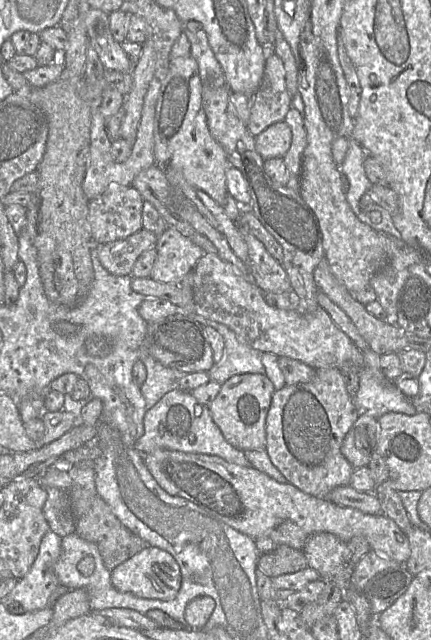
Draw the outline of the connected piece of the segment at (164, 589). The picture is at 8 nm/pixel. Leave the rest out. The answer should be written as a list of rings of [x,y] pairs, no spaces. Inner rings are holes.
[[[148,546],[111,570],[111,583],[120,592],[140,598],[173,600],[181,586],[181,571],[174,557],[160,548]]]

